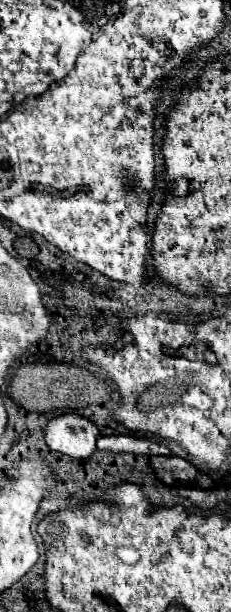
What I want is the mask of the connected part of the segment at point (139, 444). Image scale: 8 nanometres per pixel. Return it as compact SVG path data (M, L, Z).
M101 436L97 440L97 448L105 450L105 452L133 452L133 454L149 454L149 440L147 438L139 438L139 436Z

